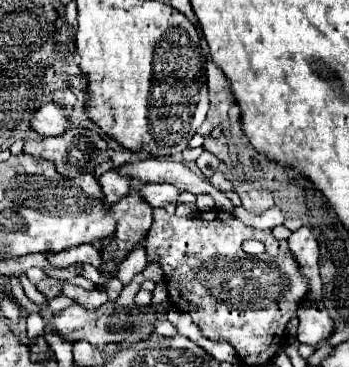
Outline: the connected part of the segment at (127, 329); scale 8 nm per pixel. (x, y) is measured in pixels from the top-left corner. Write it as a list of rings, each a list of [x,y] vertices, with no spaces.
[[[75,303],[75,305],[71,305],[65,311],[55,315],[53,327],[65,339],[71,339],[71,341],[85,339],[93,345],[107,345],[113,341],[135,343],[135,341],[147,339],[153,333],[153,323],[155,323],[155,317],[107,317],[107,303],[101,305],[99,309],[85,309],[83,305]]]

